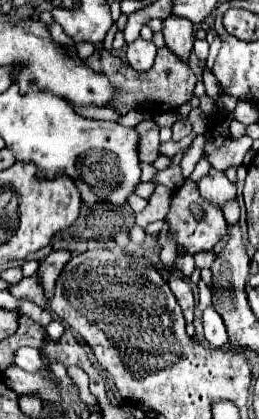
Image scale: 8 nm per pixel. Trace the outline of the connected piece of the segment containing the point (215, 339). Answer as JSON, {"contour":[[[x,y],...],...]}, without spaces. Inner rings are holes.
{"contour":[[[206,308],[202,314],[202,324],[204,324],[204,338],[214,346],[214,348],[224,348],[228,344],[228,334],[220,314],[216,310]]]}

